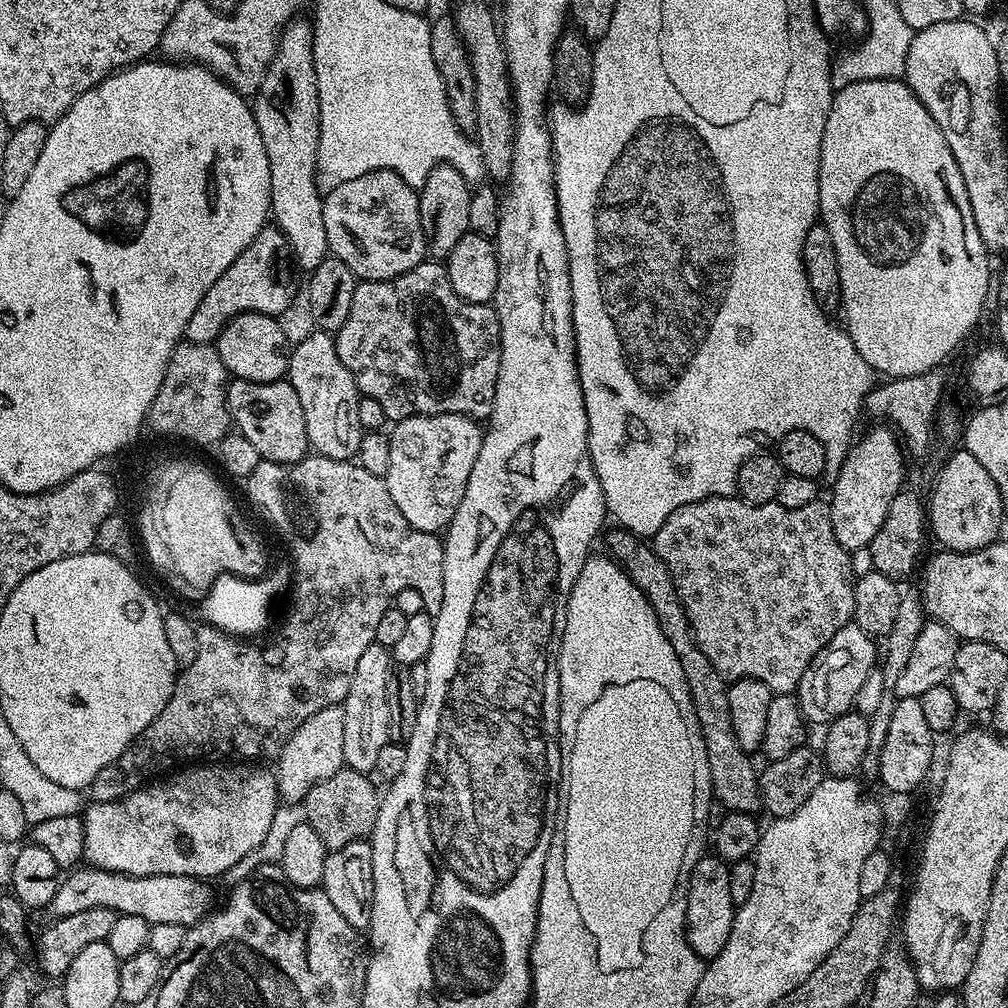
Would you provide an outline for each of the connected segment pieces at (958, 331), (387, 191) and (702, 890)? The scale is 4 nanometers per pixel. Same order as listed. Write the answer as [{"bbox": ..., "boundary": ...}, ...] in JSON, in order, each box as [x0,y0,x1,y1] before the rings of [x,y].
[{"bbox":[819,79,990,378],"boundary":[[[903,79],[878,80],[878,81],[860,81],[854,82],[845,88],[839,89],[832,97],[830,114],[826,118],[826,130],[822,134],[822,146],[820,147],[820,214],[819,219],[830,230],[830,239],[834,241],[834,254],[838,254],[838,274],[840,275],[840,303],[842,313],[844,312],[843,323],[846,325],[846,331],[854,346],[858,346],[858,354],[866,358],[866,362],[872,368],[873,372],[884,378],[895,378],[897,376],[920,376],[924,372],[930,372],[941,367],[940,363],[963,342],[968,336],[968,331],[980,320],[980,315],[984,312],[984,303],[990,300],[990,284],[988,288],[988,259],[990,253],[988,248],[978,238],[978,226],[974,222],[974,210],[970,210],[970,198],[966,194],[966,182],[962,182],[962,170],[958,170],[958,162],[954,162],[954,154],[950,154],[950,146],[930,110],[922,106],[922,102],[912,92],[912,88]]]},{"bbox":[322,170,425,280],"boundary":[[[374,170],[334,186],[324,196],[322,222],[326,222],[329,253],[346,262],[360,280],[389,280],[425,259],[417,189],[390,170]]]},{"bbox":[686,854,737,962],"boundary":[[[705,854],[692,865],[688,879],[686,881],[686,891],[688,893],[688,901],[686,902],[686,934],[690,946],[694,950],[694,954],[698,954],[701,960],[707,962],[713,956],[722,950],[722,946],[726,946],[726,938],[730,938],[730,930],[732,923],[736,917],[737,905],[732,903],[730,898],[730,867],[725,861],[721,860],[715,854]]]}]

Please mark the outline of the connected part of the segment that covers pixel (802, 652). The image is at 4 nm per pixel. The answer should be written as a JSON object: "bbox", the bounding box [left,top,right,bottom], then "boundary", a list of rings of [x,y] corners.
{"bbox":[650,495,854,694],"boundary":[[[735,495],[711,496],[674,510],[650,543],[670,572],[702,654],[729,682],[754,678],[766,682],[773,694],[795,693],[810,662],[852,620],[854,571],[848,561],[850,552],[834,538],[830,510],[823,499],[790,510],[775,502],[748,504]]]}

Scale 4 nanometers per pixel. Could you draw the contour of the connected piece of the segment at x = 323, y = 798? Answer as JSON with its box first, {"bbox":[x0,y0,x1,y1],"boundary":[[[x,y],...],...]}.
{"bbox":[302,766,381,850],"boundary":[[[345,766],[338,770],[338,774],[330,774],[330,778],[318,782],[306,794],[302,801],[306,822],[314,826],[318,838],[322,838],[330,850],[350,846],[350,842],[371,837],[381,802],[371,779],[373,780],[371,775],[355,772]]]}

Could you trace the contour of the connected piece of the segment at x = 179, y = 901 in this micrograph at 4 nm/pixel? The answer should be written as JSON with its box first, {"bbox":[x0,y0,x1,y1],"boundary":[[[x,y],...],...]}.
{"bbox":[50,866,213,926],"boundary":[[[80,866],[61,879],[51,902],[50,912],[53,912],[53,917],[59,918],[78,914],[78,910],[94,910],[94,906],[102,906],[121,916],[138,914],[138,918],[146,918],[148,924],[178,922],[191,926],[200,923],[213,911],[212,888],[208,884],[211,883],[207,879],[194,876],[128,876],[124,872],[107,872],[101,868]]]}

